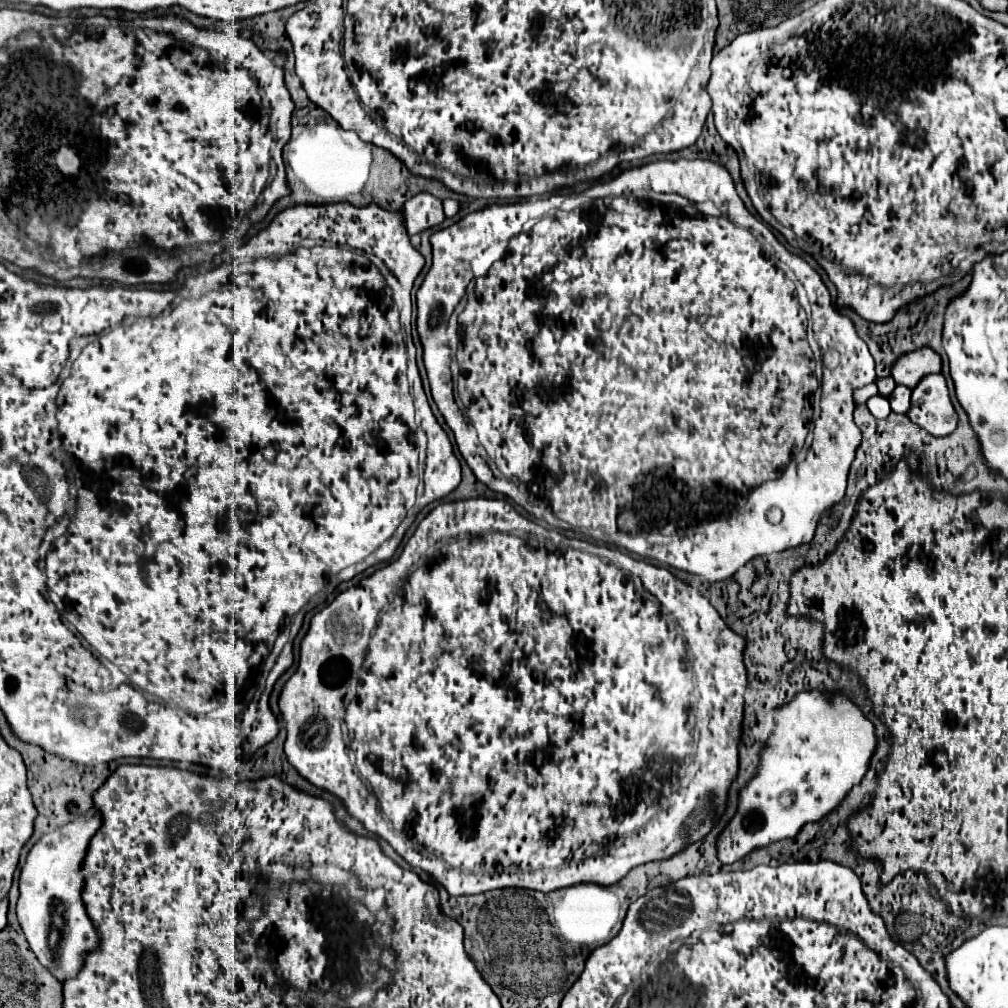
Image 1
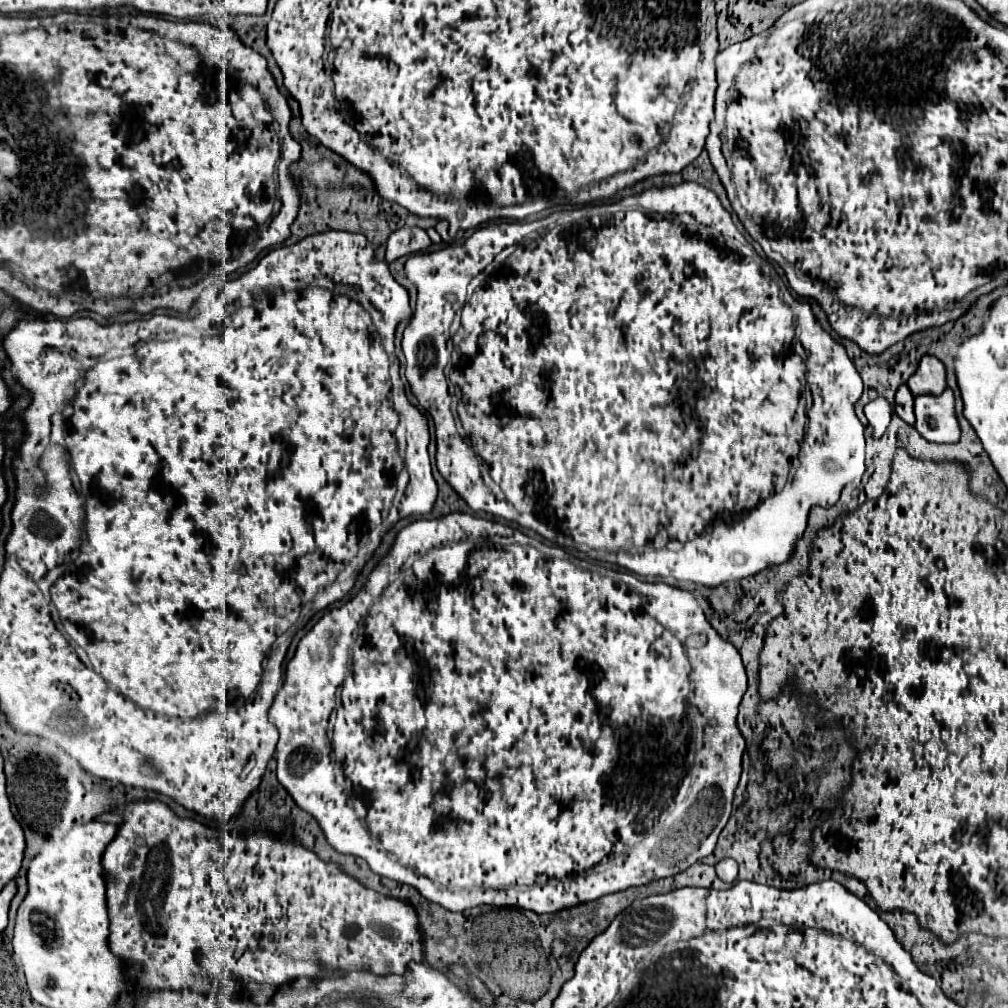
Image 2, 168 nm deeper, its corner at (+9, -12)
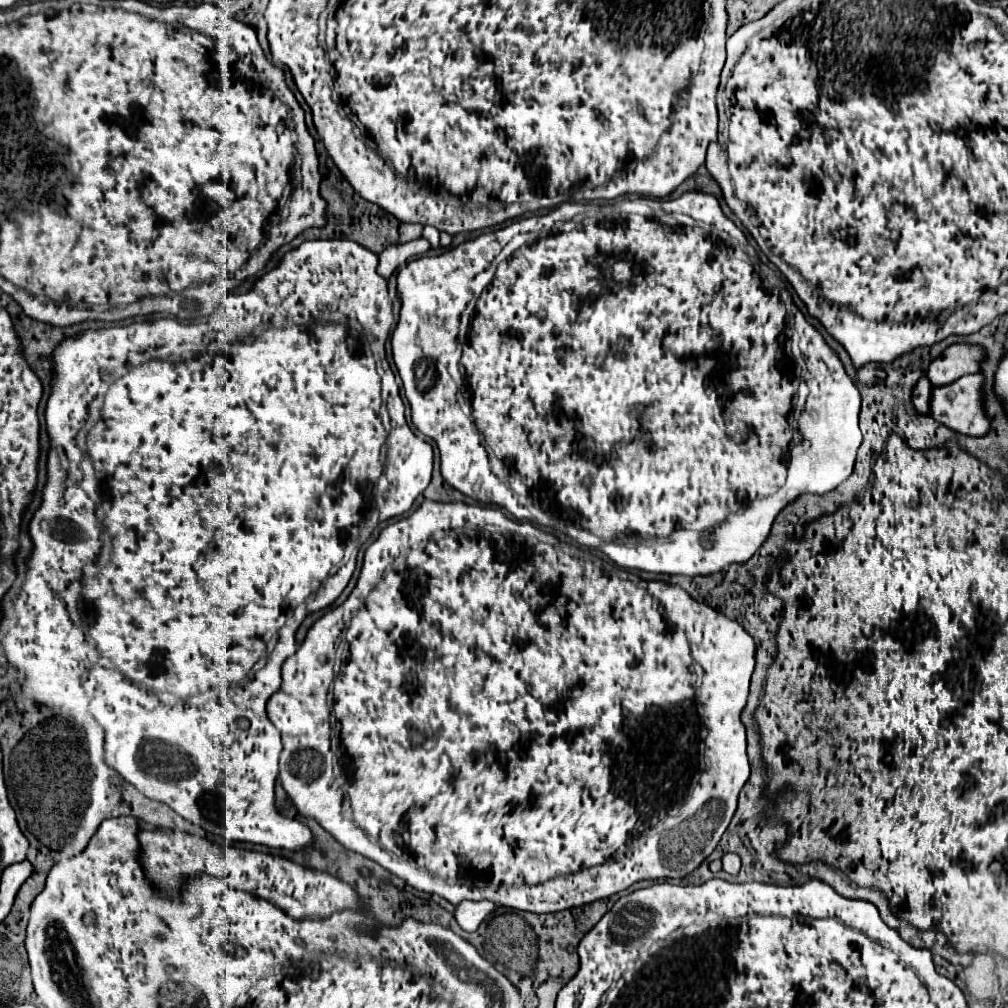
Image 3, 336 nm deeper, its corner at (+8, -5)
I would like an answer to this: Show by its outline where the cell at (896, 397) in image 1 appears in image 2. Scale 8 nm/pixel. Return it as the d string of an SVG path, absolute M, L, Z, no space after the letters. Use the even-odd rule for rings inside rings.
M901 386L899 390L897 390L897 394L895 394L895 412L907 422L907 424L915 424L915 414L913 414L913 400L915 400L915 396L911 394L911 390L909 390L909 386Z

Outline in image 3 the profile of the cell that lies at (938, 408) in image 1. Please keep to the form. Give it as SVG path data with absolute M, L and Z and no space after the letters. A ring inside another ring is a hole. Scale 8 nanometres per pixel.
M964 375L950 385L934 387L932 397L930 397L930 417L960 435L972 435L972 437L986 435L990 425L988 425L988 417L980 403L980 387L982 385L984 385L984 381L980 375Z

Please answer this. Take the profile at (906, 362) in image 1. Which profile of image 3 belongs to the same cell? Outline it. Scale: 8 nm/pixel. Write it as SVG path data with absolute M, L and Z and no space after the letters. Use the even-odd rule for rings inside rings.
M950 345L944 355L936 357L930 367L926 377L934 387L948 385L956 381L962 375L976 373L978 363L984 359L984 351L974 345Z

